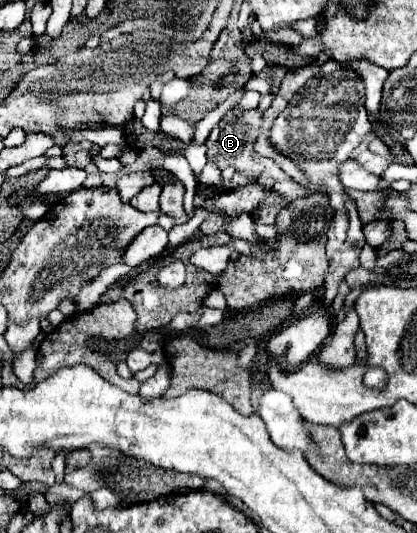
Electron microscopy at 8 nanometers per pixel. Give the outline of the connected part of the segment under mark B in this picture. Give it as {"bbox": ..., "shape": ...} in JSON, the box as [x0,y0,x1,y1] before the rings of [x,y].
{"bbox":[208,110,262,178],"shape":[[[260,110],[228,112],[208,136],[208,158],[214,158],[220,168],[234,166],[236,172],[256,178],[260,166],[250,158],[262,124]]]}

